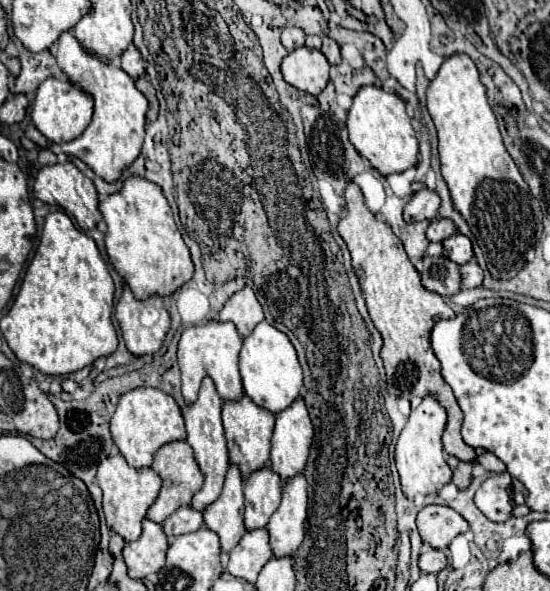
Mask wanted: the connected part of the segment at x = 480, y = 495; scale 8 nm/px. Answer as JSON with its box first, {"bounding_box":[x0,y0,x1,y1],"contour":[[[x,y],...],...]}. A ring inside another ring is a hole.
{"bounding_box":[475,480,513,522],"contour":[[[489,480],[483,482],[475,492],[475,506],[491,522],[505,522],[513,512],[507,498],[507,484],[491,484]]]}

